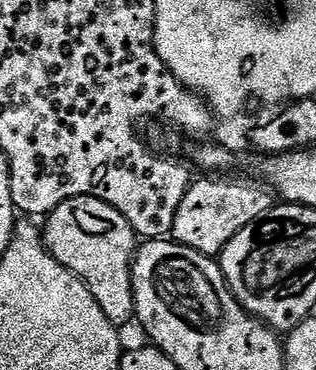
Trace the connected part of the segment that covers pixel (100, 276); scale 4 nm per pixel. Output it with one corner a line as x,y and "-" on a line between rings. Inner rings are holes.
94,196
64,200
44,221
43,239
55,262
75,273
91,290
103,314
107,314
107,322
118,326
134,323
137,307
133,297
133,258
139,237
115,206

